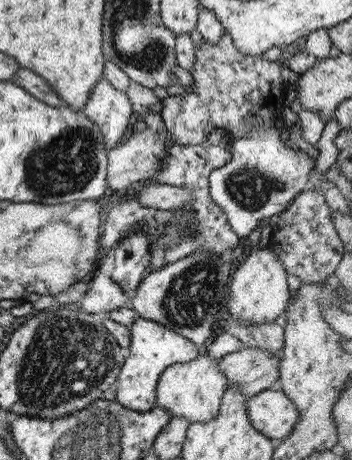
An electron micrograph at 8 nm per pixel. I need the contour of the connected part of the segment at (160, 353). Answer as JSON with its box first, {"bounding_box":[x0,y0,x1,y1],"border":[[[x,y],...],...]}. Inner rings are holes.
{"bounding_box":[113,317,201,411],"border":[[[137,317],[129,329],[130,342],[127,348],[129,356],[124,358],[117,375],[117,387],[113,400],[132,411],[146,411],[156,406],[156,384],[163,370],[173,363],[193,360],[200,354],[201,349],[174,330],[169,330],[166,326],[153,322],[151,319]]]}

